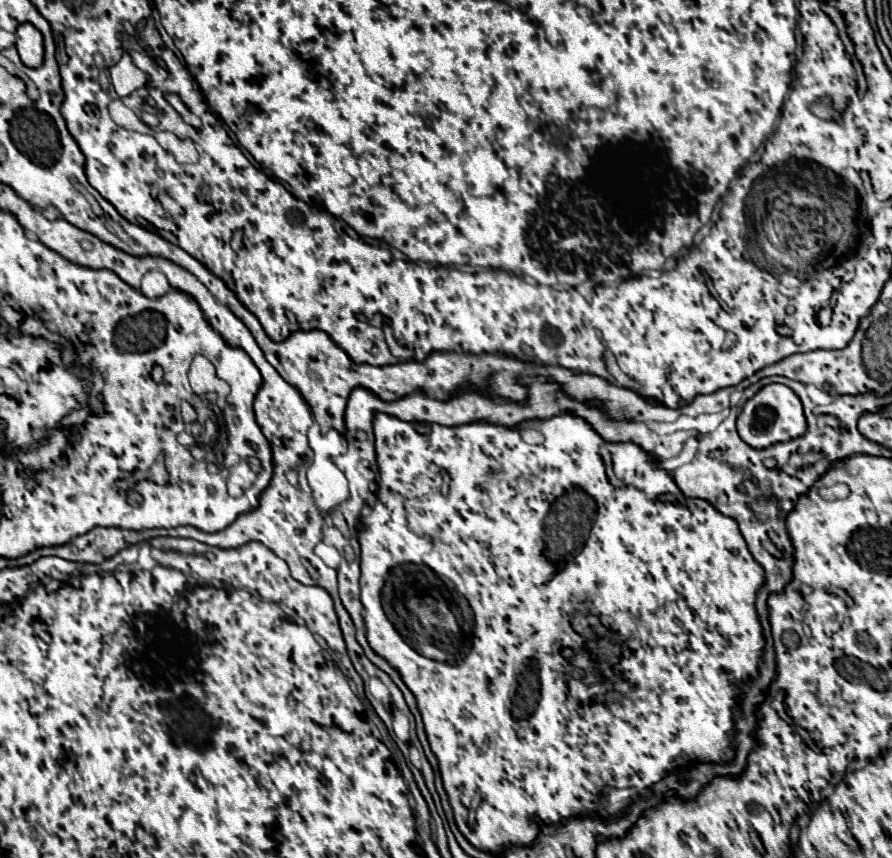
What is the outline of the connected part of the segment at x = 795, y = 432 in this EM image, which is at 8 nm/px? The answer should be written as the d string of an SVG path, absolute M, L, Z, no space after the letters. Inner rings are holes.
M769 384L761 388L751 400L745 402L741 408L741 414L737 418L737 430L739 436L753 448L767 448L777 442L787 442L793 438L803 436L807 432L807 420L803 412L801 400L791 392L791 388L783 384Z

